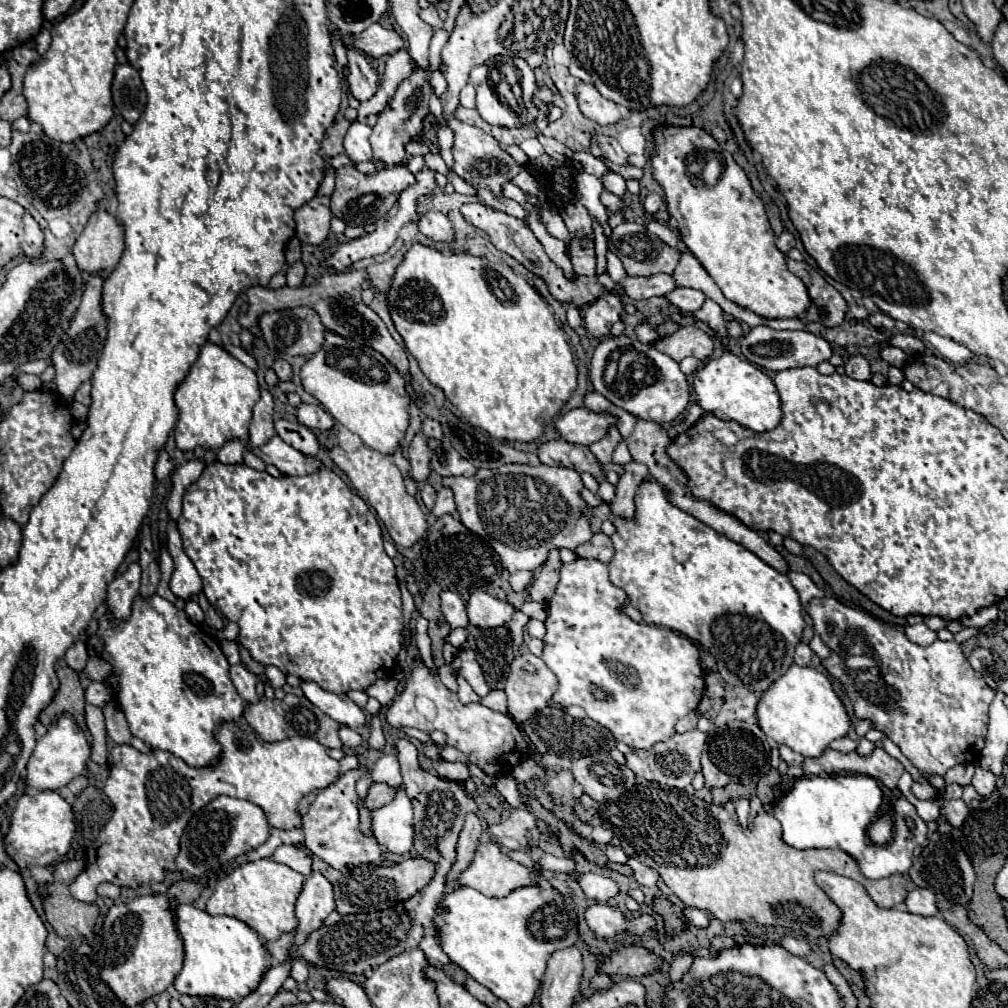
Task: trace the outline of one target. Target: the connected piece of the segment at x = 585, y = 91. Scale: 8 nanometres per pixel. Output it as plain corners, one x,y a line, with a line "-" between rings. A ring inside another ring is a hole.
579,80
577,90
579,90
579,96
577,96
579,108
589,120
601,126
607,126
623,118
621,108
615,102
609,102
609,98
605,98
595,86
589,86
589,82

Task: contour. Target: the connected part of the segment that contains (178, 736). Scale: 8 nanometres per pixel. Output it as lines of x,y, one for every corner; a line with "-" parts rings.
153,594
149,598
137,596
127,620
115,618
111,612
107,612
99,620
97,638
101,640
101,658
113,666
113,676
119,678
117,704
129,722
131,734
141,738
151,748
161,748
175,754
189,766
199,768
217,762
221,746
213,740
215,732
223,720
237,720
245,708
245,702
241,702
229,678
229,662
219,644
199,626
195,626
187,618
185,610
179,610
173,602
161,598
159,594

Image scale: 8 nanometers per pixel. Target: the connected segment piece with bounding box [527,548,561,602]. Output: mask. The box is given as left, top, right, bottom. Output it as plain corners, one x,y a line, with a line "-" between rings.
553,548
549,552
549,560
543,564
541,572
535,574
533,582
527,588
531,600
535,600
535,602
547,602
553,596
553,590
555,590
555,586
559,582
559,568
561,568
559,548

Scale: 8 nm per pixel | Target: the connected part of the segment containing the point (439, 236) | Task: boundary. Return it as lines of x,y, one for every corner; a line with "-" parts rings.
425,212
421,218
419,218
419,230
427,236
427,238
433,238
433,240
439,240
439,242
451,242
453,240
453,228
451,228
451,222
447,220
445,214
441,212

